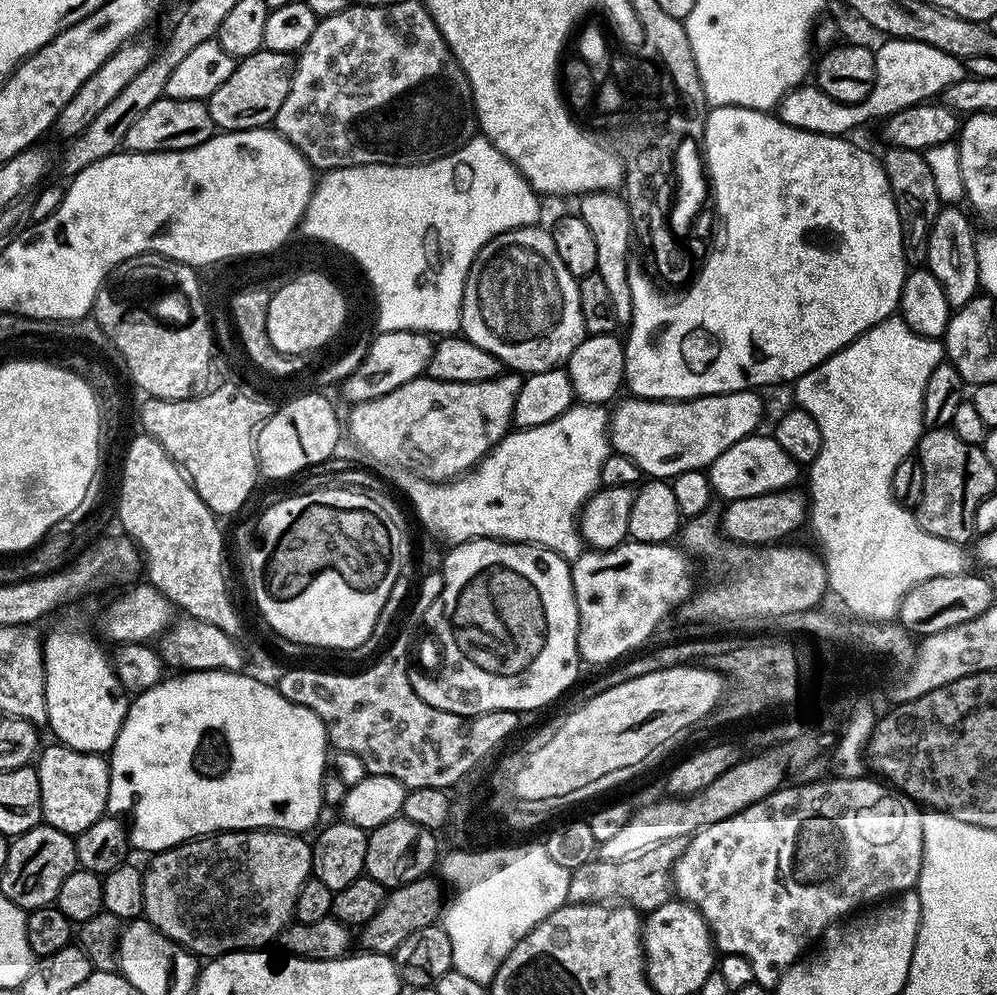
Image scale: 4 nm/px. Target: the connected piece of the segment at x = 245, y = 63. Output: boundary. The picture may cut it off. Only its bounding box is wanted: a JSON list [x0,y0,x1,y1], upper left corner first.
[207,50,296,132]

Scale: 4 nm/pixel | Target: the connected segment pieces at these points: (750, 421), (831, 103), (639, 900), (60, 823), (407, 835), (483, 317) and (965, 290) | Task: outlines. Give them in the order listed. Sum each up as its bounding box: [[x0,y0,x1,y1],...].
[[608,390,764,480],[780,37,968,136],[568,840,681,913],[34,742,109,838],[365,818,438,890],[460,227,586,374],[926,206,981,310]]

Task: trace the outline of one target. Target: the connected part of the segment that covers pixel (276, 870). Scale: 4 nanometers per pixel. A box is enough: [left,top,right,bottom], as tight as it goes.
[143,828,312,958]

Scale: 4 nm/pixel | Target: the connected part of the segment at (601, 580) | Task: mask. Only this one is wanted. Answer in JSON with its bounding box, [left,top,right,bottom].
[571,539,694,666]

